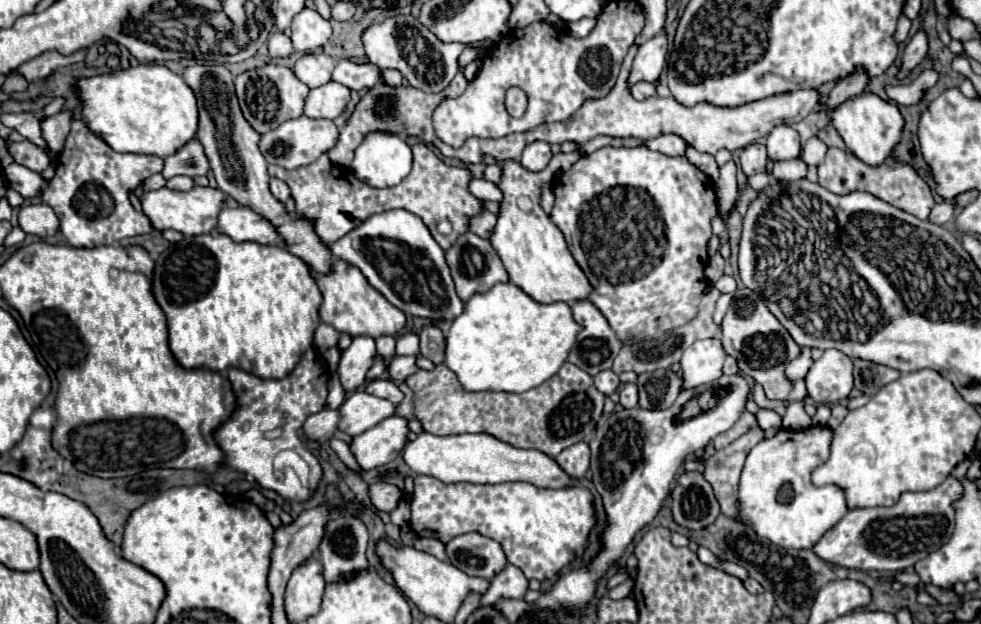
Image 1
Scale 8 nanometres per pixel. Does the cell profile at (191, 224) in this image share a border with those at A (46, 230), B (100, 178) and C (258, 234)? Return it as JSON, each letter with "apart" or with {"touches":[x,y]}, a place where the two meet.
{"A":"apart","B":{"touches":[148,219]},"C":{"touches":[216,217]}}

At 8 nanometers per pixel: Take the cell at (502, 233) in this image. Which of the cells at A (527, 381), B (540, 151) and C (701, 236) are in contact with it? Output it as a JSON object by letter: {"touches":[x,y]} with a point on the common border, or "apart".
{"A":{"touches":[535,299]},"B":{"touches":[531,169]},"C":{"touches":[572,255]}}

